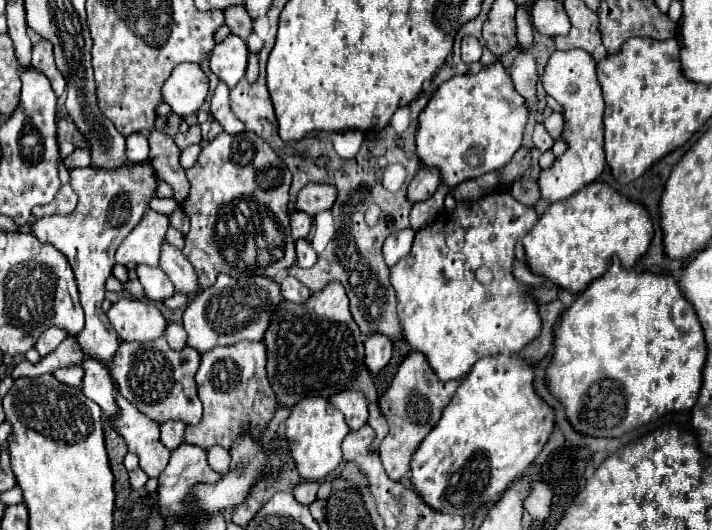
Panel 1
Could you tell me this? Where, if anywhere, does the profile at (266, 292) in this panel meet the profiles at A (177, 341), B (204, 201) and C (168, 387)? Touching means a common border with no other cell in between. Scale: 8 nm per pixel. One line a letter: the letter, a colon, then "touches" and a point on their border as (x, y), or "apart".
A: touches (185, 333)
B: touches (238, 277)
C: touches (193, 348)

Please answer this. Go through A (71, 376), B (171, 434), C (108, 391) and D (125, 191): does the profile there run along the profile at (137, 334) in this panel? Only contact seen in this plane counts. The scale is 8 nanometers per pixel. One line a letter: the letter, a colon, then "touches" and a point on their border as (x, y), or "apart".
A: apart
B: apart
C: apart
D: touches (112, 327)

